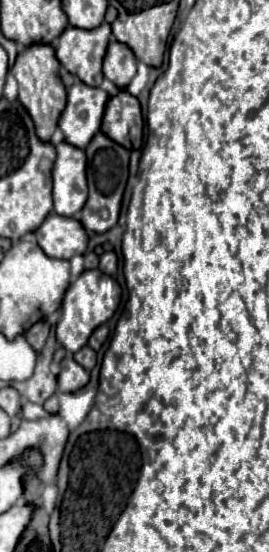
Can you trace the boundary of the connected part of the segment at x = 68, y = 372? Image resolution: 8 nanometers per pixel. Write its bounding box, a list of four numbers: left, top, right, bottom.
[58,355,88,391]

